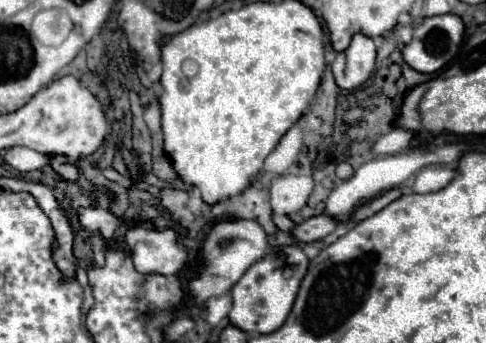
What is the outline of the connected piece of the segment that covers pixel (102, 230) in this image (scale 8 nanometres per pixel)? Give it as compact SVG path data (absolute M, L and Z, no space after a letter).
M82 208L80 210L80 224L84 230L98 232L106 242L112 238L114 230L122 220L102 208Z

